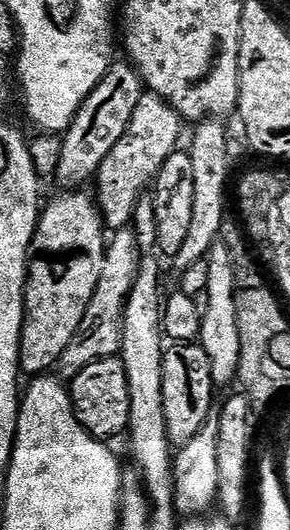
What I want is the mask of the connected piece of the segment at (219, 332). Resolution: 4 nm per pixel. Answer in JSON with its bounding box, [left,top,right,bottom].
[198,243,242,386]

